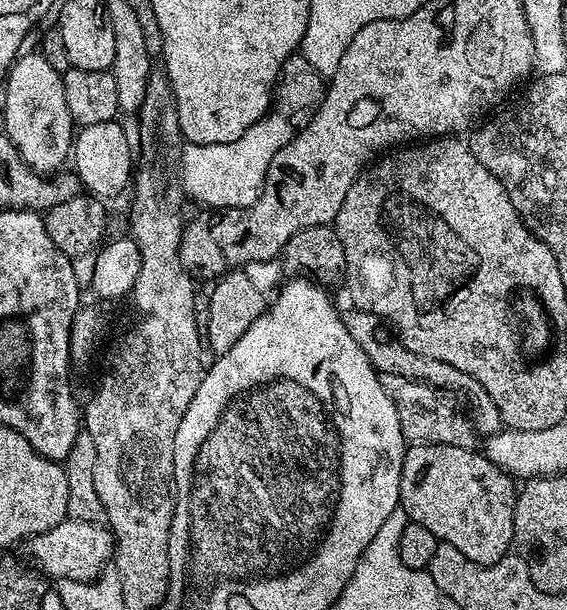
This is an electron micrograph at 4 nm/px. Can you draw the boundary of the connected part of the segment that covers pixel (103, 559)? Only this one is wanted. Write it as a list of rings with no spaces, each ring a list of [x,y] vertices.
[[[68,517],[51,531],[30,536],[28,546],[30,555],[34,558],[33,566],[43,576],[51,580],[54,578],[55,581],[64,579],[94,581],[103,574],[104,568],[111,562],[114,554],[114,533],[109,526],[101,522]]]

